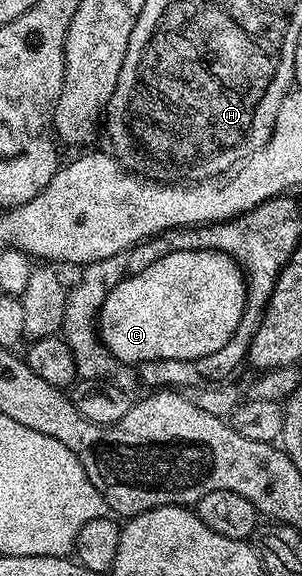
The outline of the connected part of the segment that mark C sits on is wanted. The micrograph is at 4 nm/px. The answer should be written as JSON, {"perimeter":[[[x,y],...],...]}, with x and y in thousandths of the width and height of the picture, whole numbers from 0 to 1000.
{"perimeter":[[[689,432],[556,439],[556,446],[530,446],[530,453],[490,460],[477,474],[421,477],[358,509],[325,540],[325,587],[371,616],[434,634],[623,628],[689,620],[781,578],[781,564],[795,564],[795,550],[808,550],[815,505],[815,479],[762,443]]]}

